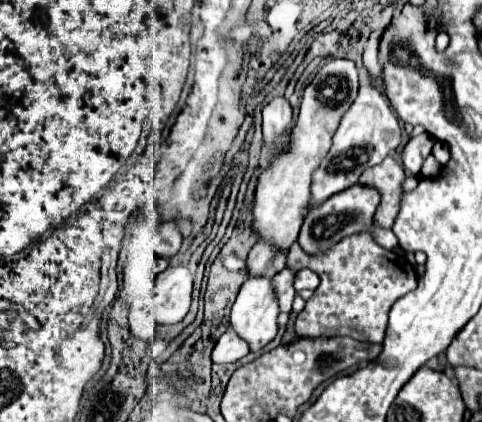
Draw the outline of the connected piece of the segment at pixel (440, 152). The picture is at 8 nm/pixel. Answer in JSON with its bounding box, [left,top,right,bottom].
[431,142,449,166]

